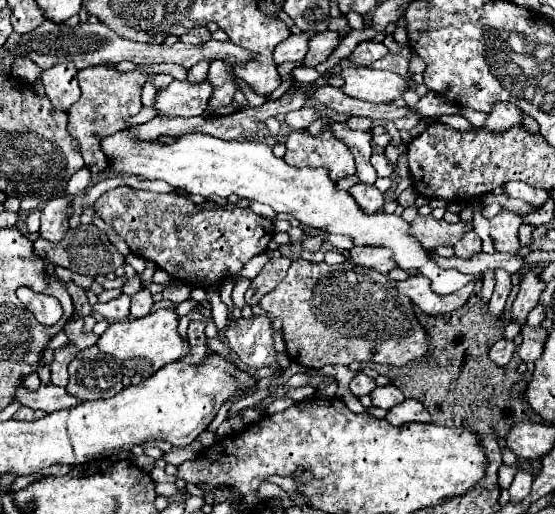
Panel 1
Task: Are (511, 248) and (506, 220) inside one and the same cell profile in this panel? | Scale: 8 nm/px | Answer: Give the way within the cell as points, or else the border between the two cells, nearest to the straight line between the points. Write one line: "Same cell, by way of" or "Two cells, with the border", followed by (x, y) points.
Same cell, by way of (509, 234)

